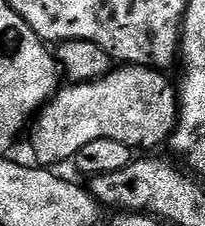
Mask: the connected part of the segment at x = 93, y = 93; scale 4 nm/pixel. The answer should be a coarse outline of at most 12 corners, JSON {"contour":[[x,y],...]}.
{"contour":[[123,64],[59,88],[29,130],[33,160],[69,162],[95,139],[154,151],[179,90]]}

